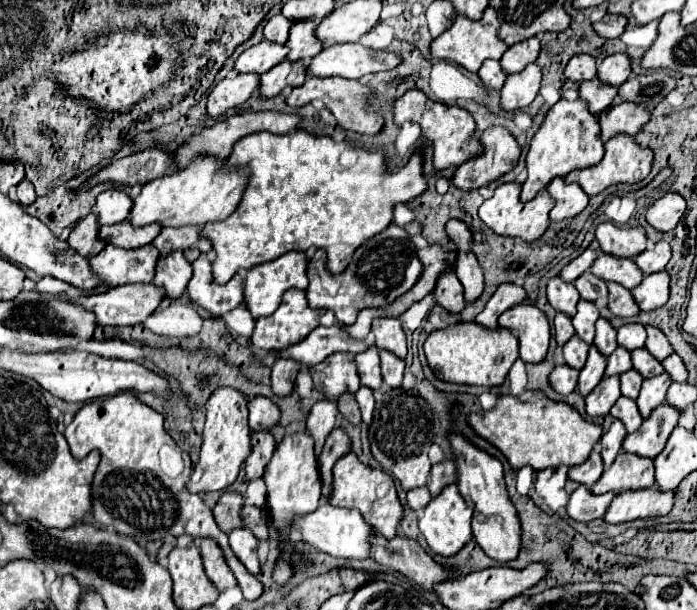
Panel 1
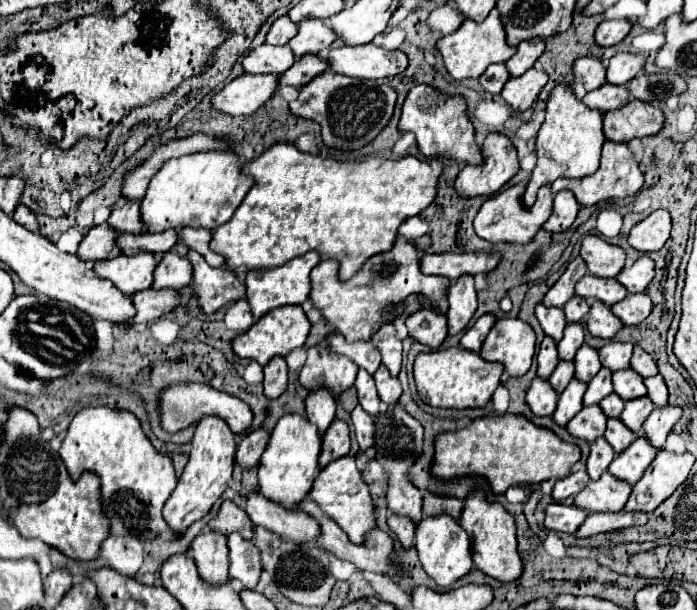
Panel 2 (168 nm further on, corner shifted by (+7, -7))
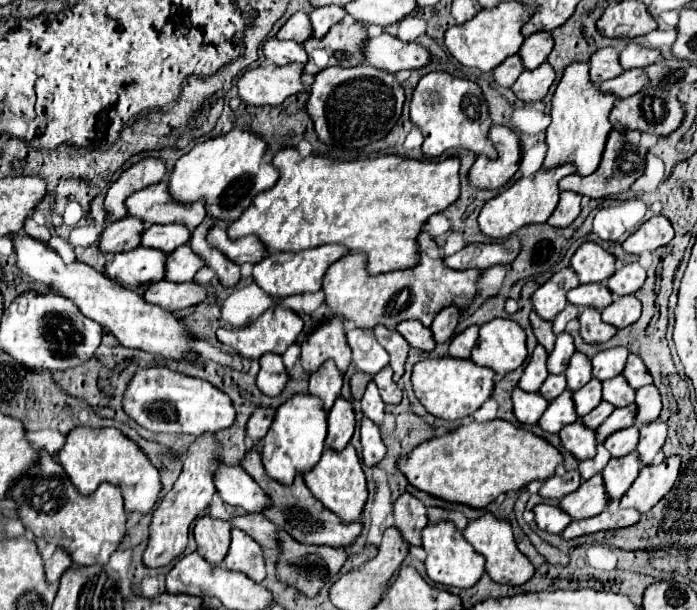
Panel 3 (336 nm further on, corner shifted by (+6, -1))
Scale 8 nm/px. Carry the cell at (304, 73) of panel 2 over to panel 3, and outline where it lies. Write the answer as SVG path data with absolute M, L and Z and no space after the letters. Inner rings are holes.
M353 22L353 24L335 24L327 36L309 38L303 46L309 54L305 64L305 74L319 74L329 66L343 66L353 68L365 62L363 46L369 40L367 24Z

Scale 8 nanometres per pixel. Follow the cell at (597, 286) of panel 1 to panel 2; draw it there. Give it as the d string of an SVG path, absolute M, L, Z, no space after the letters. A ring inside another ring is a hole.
M572 296L564 304L564 312L566 312L568 322L580 322L588 314L588 310L590 310L590 306L588 306L586 298L582 298L582 296Z

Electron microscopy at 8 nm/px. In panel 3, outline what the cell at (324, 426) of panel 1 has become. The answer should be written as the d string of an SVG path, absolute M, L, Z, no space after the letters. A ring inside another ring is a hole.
M327 360L327 364L323 364L317 372L309 376L309 394L321 398L325 410L329 410L333 402L339 398L341 386L343 386L343 372L337 370L337 366L331 360Z

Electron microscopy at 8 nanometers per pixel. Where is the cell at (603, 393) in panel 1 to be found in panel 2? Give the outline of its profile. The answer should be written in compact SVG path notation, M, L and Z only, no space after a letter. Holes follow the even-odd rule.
M592 404L592 406L584 406L568 424L568 432L574 436L574 438L580 438L580 440L588 440L588 442L594 442L598 436L604 434L606 430L606 414L602 412L602 408L598 404Z

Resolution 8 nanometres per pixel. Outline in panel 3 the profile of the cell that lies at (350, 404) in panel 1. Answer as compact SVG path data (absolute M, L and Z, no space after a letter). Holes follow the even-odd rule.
M355 372L353 376L351 376L351 380L349 380L349 384L351 384L351 392L353 392L353 398L355 400L361 400L363 398L363 392L365 392L365 388L367 388L367 384L373 380L373 376L367 376L365 372Z

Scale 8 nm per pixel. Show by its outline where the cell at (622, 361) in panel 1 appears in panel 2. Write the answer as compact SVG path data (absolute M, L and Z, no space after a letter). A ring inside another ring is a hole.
M600 368L600 372L588 384L588 390L584 394L584 404L586 406L598 404L612 390L614 390L614 386L612 386L612 374L610 374L610 370L608 368Z

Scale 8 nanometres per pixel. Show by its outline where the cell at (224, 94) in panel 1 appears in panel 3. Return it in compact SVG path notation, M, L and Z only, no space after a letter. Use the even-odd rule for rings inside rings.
M265 64L253 70L247 70L239 82L239 98L253 106L279 106L285 98L305 92L301 74L303 64Z

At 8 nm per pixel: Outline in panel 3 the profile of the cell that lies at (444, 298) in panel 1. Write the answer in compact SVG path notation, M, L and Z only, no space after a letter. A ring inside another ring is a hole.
M409 320L409 322L403 322L403 324L397 324L395 328L411 348L417 348L417 350L423 350L423 352L431 352L435 348L435 340L431 336L431 330L429 328L423 328L423 324L419 324L417 320Z

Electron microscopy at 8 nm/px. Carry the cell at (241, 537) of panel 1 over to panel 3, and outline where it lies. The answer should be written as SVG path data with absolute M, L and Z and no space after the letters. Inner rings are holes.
M239 528L231 530L231 546L225 556L225 566L247 574L255 582L261 582L265 578L263 550L255 540L251 540L251 536L247 536Z

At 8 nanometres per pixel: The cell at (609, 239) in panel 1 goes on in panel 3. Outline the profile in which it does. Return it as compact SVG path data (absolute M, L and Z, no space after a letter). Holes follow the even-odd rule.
M585 242L573 254L569 266L575 270L581 284L603 282L615 272L615 258L609 252L605 252L601 246Z

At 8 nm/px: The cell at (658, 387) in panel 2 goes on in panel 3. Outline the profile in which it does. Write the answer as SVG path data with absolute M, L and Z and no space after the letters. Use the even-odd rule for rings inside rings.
M649 384L647 388L639 388L635 392L635 404L637 404L637 414L635 414L635 426L645 426L657 420L661 412L661 396L659 390Z

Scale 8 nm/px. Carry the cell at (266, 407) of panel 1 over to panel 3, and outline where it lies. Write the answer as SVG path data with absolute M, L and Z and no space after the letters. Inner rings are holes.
M169 368L137 370L123 394L123 410L139 426L151 432L169 434L201 436L205 432L229 428L235 422L235 408L231 408L231 400L227 400L223 392L219 392L205 380L185 376Z

